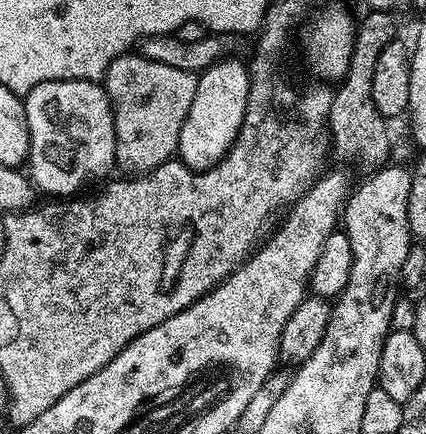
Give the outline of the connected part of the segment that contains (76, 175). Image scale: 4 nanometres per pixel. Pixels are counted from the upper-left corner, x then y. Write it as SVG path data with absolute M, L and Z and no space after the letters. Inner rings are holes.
M51 79L42 85L34 85L23 96L26 121L30 125L30 153L26 174L37 192L48 197L72 197L83 187L99 181L116 167L116 134L112 103L99 82L90 79Z

